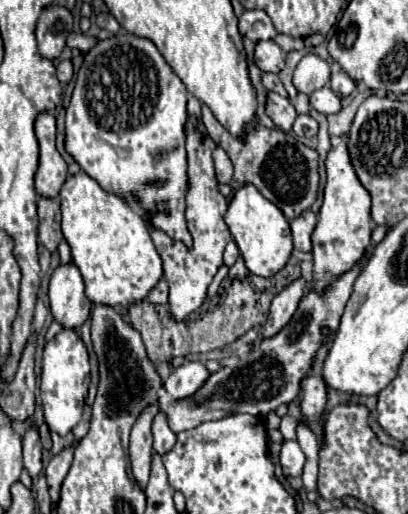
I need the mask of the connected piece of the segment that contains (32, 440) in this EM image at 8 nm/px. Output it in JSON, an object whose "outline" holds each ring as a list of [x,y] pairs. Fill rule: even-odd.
{"outline":[[[28,427],[24,435],[24,467],[28,469],[30,477],[38,477],[42,471],[42,443],[36,427]]]}

